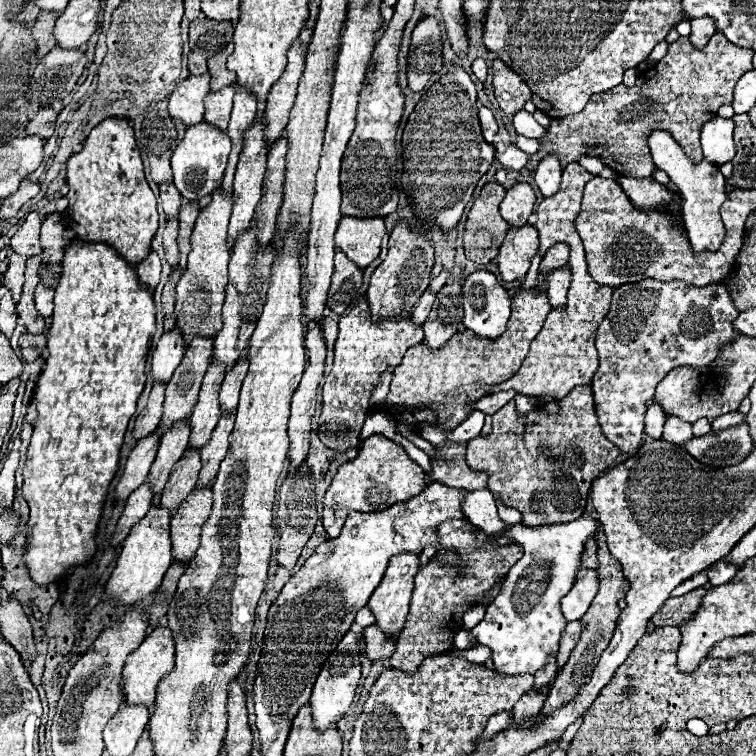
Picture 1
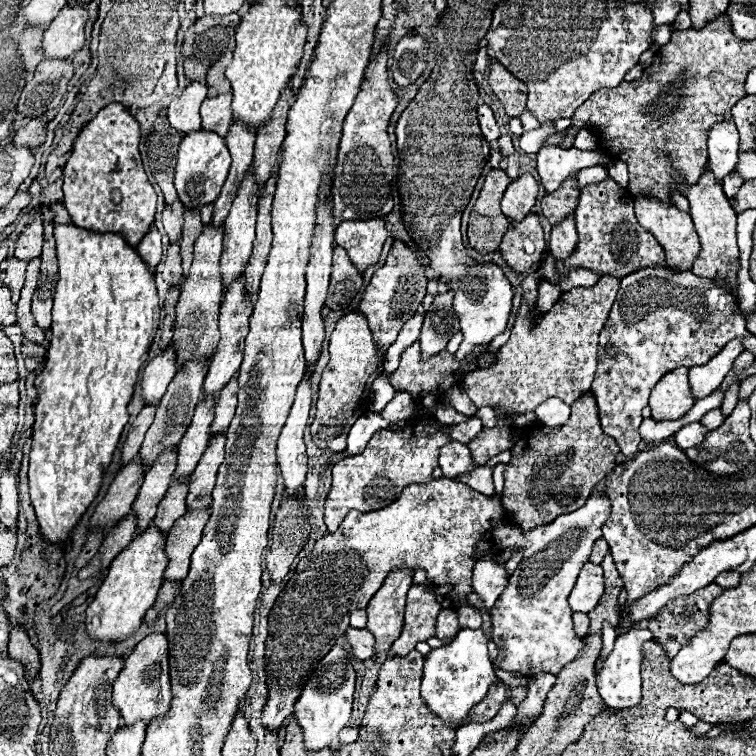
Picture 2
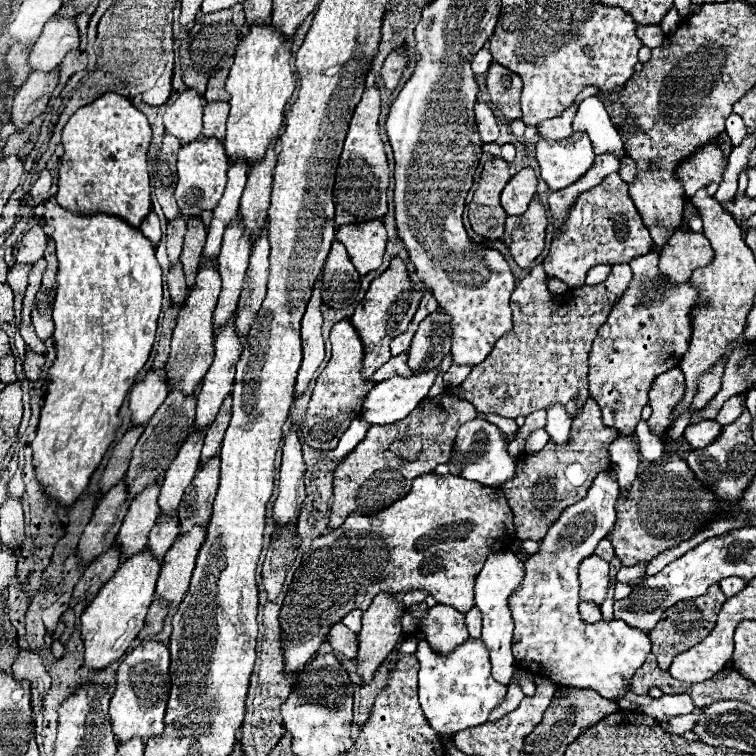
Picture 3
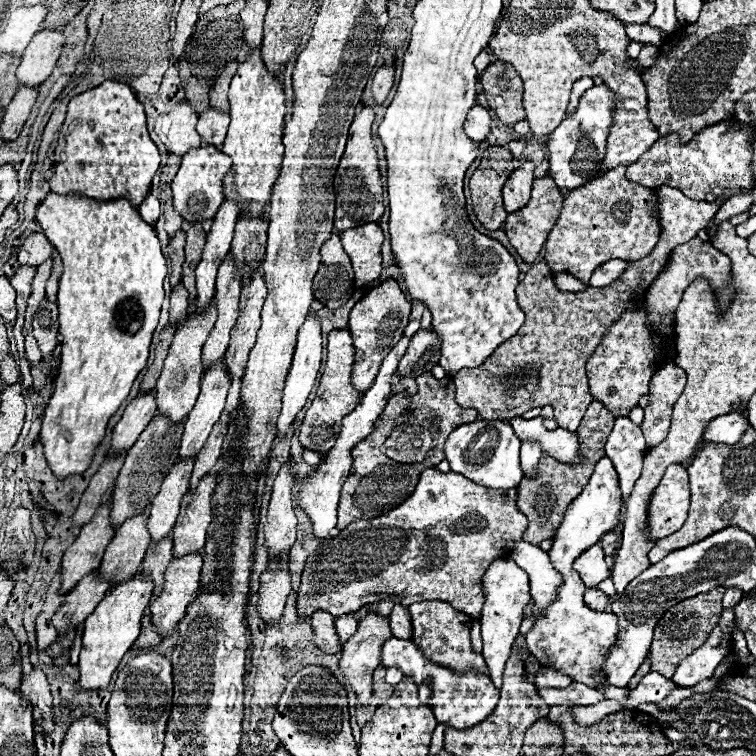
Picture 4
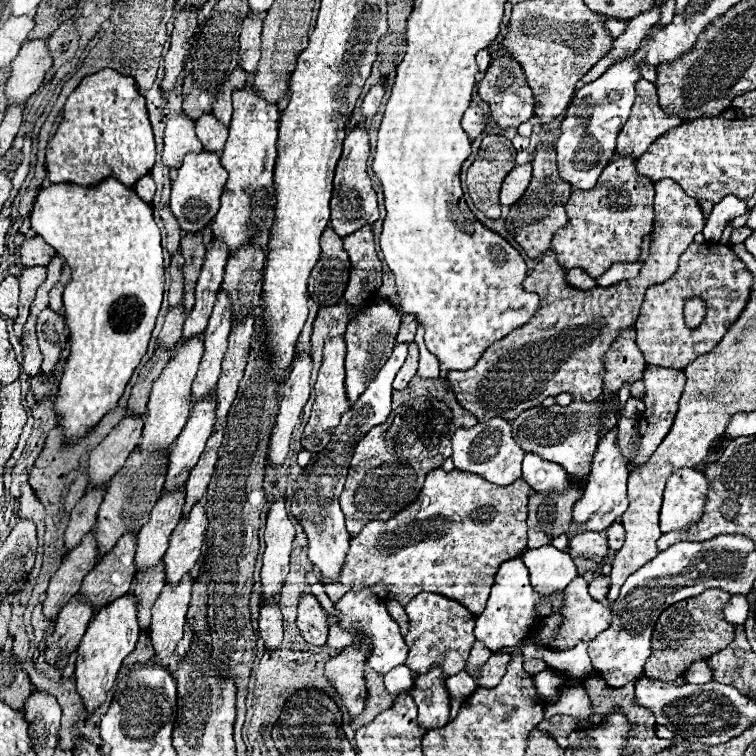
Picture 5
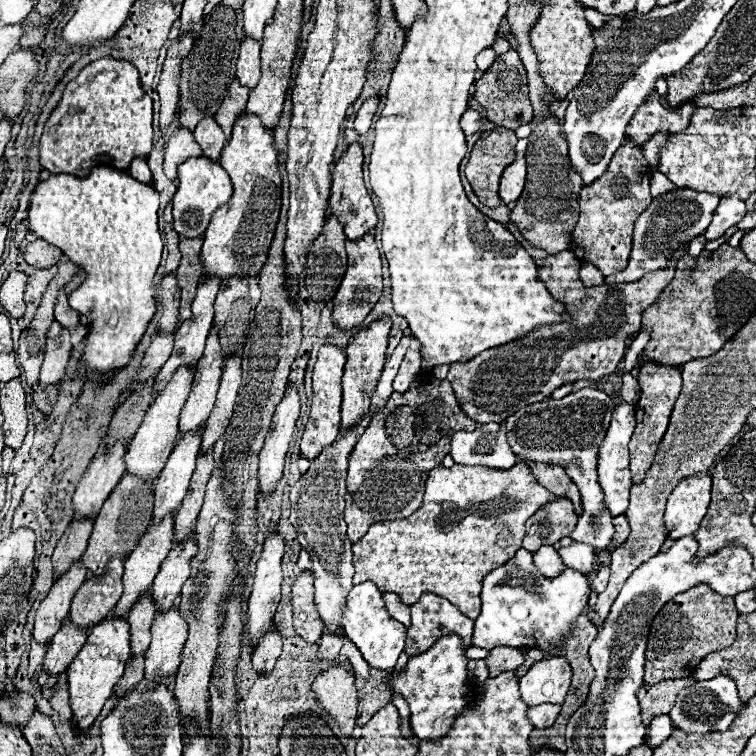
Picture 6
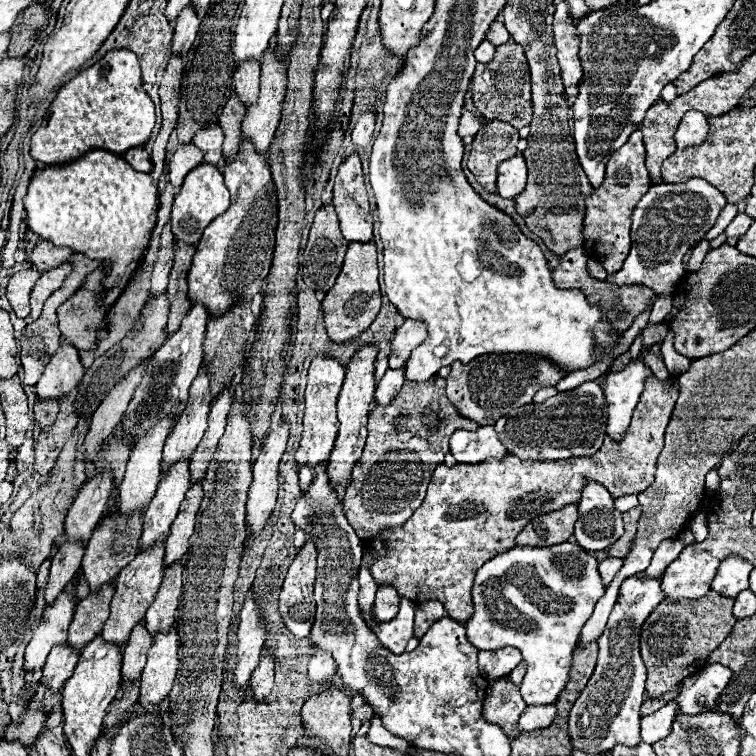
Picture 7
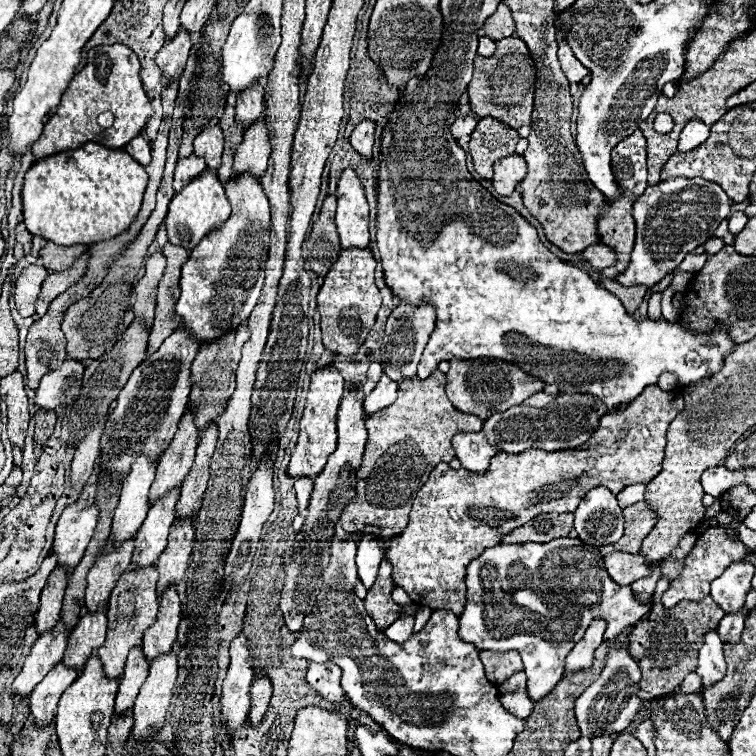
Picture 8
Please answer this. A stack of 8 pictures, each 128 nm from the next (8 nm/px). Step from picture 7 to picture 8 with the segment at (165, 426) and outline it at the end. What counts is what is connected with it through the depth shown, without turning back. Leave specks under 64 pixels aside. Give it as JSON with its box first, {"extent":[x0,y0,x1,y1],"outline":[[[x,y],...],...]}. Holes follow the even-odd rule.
{"extent":[110,456,156,544],"outline":[[[138,456],[132,462],[132,468],[126,480],[122,482],[120,502],[114,512],[112,536],[110,536],[114,544],[124,542],[138,532],[150,508],[148,492],[154,482],[154,474],[156,474],[156,460],[150,460],[148,456]]]}

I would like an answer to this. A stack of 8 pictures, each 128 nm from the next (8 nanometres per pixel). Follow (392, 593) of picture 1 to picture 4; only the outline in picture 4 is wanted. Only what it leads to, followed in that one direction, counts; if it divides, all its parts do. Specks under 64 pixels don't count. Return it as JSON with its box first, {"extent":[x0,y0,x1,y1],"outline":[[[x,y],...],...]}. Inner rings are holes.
{"extent":[340,614,392,702],"outline":[[[370,614],[370,616],[360,620],[356,636],[352,636],[352,640],[344,642],[340,670],[346,674],[346,678],[352,684],[352,688],[354,688],[360,702],[368,702],[370,696],[372,696],[372,674],[382,662],[382,646],[384,646],[384,640],[388,640],[388,638],[392,638],[388,616]]]}

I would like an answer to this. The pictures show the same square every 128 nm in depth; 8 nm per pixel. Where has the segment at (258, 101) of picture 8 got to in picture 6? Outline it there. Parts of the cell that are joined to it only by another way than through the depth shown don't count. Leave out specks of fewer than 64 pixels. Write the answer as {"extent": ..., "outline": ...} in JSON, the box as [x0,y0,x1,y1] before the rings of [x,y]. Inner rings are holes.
{"extent":[236,38,260,88],"outline":[[[244,38],[236,64],[236,76],[242,86],[254,88],[260,80],[260,42]]]}

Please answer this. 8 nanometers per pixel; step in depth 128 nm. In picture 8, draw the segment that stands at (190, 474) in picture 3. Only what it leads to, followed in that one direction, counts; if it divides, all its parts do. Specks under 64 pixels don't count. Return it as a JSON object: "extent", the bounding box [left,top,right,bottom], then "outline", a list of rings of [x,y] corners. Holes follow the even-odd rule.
{"extent":[98,568,158,678],"outline":[[[130,568],[120,576],[116,582],[110,602],[108,602],[108,634],[104,640],[104,646],[98,648],[98,656],[104,664],[104,672],[110,678],[118,678],[124,672],[124,662],[130,652],[130,648],[136,648],[142,644],[144,630],[156,622],[158,614],[158,592],[156,592],[158,572],[154,568]]]}

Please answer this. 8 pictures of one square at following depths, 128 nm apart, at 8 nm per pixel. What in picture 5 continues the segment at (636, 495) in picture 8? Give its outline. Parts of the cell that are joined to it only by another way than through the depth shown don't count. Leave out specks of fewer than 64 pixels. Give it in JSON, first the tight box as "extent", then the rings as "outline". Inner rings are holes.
{"extent":[566,428,629,536],"outline":[[[616,428],[606,434],[598,448],[596,448],[596,454],[594,454],[594,460],[592,460],[592,470],[590,470],[590,476],[588,476],[588,484],[584,488],[584,494],[582,498],[574,504],[572,508],[572,524],[570,524],[570,532],[566,532],[566,536],[576,536],[576,532],[580,532],[580,528],[588,530],[588,532],[602,532],[606,530],[608,526],[612,526],[614,522],[620,522],[620,516],[626,512],[628,508],[629,500],[626,498],[626,480],[628,480],[628,466],[618,450],[618,444],[616,444]]]}

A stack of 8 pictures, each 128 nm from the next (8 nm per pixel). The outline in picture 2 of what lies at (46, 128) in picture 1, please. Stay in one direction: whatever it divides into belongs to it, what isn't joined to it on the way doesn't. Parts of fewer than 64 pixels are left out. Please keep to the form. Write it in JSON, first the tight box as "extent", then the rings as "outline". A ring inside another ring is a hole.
{"extent":[14,116,48,148],"outline":[[[44,116],[30,120],[28,124],[24,124],[22,128],[16,130],[14,146],[38,148],[38,146],[44,144],[44,140],[46,140],[46,132],[48,132],[46,126],[48,126],[48,118],[44,118]]]}

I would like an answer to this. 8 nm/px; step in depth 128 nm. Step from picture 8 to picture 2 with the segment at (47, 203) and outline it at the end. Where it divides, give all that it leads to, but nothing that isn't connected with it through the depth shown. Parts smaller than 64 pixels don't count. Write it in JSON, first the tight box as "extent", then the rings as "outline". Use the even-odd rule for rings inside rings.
{"extent":[28,224,160,544],"outline":[[[56,224],[54,226],[54,238],[56,238],[56,248],[58,248],[58,262],[60,262],[60,280],[56,284],[56,292],[54,292],[54,308],[52,308],[52,338],[50,338],[50,346],[48,346],[48,354],[46,354],[46,366],[44,370],[38,374],[36,378],[36,386],[38,386],[38,404],[34,408],[36,412],[36,422],[32,426],[34,434],[32,434],[32,448],[30,448],[30,470],[28,470],[28,486],[30,486],[30,500],[40,524],[40,536],[44,538],[44,542],[50,544],[68,544],[72,538],[72,530],[78,526],[80,518],[84,516],[86,508],[92,504],[92,500],[96,498],[100,484],[102,484],[102,476],[104,470],[110,466],[112,462],[112,454],[118,446],[120,434],[128,422],[128,404],[134,396],[134,386],[138,382],[138,374],[142,364],[148,360],[148,348],[156,336],[158,330],[158,318],[160,318],[160,304],[158,304],[158,294],[156,294],[156,284],[154,284],[154,274],[148,270],[148,266],[140,260],[136,248],[130,248],[124,238],[120,234],[100,234],[100,232],[90,232],[84,228],[78,228],[74,224]]]}

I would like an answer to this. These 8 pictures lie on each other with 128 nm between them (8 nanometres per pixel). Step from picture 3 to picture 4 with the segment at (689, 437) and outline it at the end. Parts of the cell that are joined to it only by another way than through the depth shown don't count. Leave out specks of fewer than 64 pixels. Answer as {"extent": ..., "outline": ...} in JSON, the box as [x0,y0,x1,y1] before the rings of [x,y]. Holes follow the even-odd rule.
{"extent":[704,414,748,444],"outline":[[[726,414],[704,430],[704,444],[736,444],[748,428],[746,414]]]}

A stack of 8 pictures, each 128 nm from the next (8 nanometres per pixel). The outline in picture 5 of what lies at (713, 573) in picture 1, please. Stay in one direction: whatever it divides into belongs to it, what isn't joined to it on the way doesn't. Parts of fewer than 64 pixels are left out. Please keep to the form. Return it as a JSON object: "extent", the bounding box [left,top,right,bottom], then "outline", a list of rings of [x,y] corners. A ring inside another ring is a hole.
{"extent":[724,596,748,626],"outline":[[[732,596],[728,600],[728,604],[724,606],[724,616],[728,622],[732,622],[732,626],[742,626],[746,622],[748,616],[748,602],[746,596]]]}

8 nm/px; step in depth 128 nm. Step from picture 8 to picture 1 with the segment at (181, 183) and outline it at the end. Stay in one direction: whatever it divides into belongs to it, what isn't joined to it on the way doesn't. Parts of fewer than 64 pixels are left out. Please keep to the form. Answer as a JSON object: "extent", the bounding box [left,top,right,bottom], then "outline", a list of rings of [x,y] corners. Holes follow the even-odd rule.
{"extent":[170,74,210,126],"outline":[[[210,74],[188,76],[176,84],[170,94],[170,116],[182,120],[186,126],[200,124],[204,120],[204,98],[210,92]]]}

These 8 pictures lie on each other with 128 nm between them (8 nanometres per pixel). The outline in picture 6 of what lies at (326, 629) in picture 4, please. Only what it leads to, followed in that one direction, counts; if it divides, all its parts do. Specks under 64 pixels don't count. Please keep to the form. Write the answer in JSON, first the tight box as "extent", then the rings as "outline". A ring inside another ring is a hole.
{"extent":[292,572,324,642],"outline":[[[302,572],[292,586],[292,606],[294,606],[294,630],[306,642],[318,642],[322,636],[324,622],[320,620],[314,604],[314,576]]]}

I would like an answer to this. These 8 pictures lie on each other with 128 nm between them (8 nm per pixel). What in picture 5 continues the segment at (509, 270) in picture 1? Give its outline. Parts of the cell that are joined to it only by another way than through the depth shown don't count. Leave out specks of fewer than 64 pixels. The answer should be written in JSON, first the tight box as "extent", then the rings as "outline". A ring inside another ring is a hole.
{"extent":[506,146,572,258],"outline":[[[540,146],[532,160],[532,180],[524,196],[510,208],[506,218],[506,230],[510,236],[524,248],[528,258],[538,258],[542,252],[550,248],[550,240],[556,230],[564,228],[566,218],[566,202],[570,198],[572,186],[568,182],[562,182],[558,178],[558,166],[556,166],[556,152],[552,146]]]}

